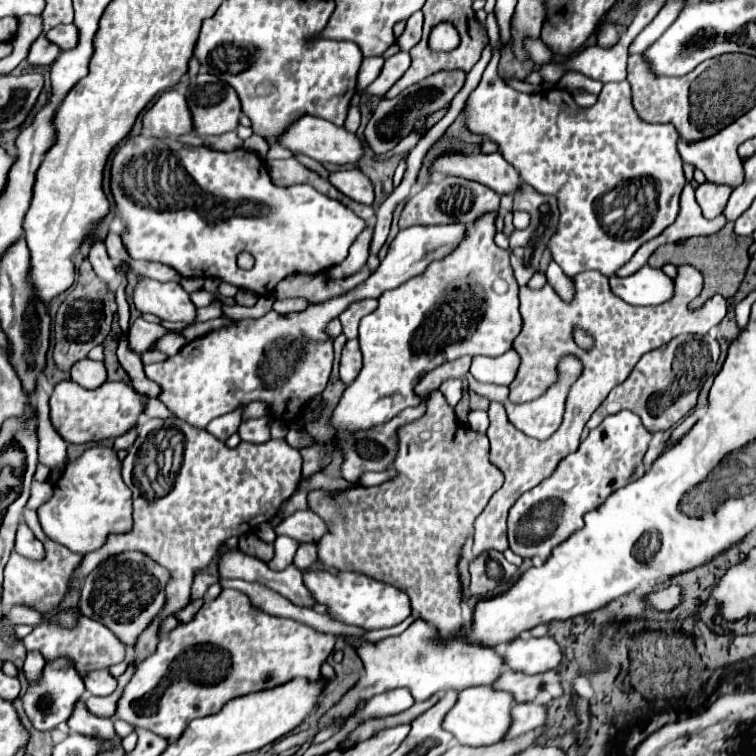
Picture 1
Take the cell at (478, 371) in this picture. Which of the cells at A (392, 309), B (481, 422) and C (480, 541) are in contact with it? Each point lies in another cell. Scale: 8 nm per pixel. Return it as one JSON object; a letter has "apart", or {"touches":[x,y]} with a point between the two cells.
{"A":{"touches":[493,356]},"B":"apart","C":{"touches":[518,366]}}

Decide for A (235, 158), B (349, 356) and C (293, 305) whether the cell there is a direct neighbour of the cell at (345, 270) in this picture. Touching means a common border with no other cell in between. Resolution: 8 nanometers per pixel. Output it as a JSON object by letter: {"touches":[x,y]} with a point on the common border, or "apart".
{"A":{"touches":[348,250]},"B":"apart","C":"apart"}

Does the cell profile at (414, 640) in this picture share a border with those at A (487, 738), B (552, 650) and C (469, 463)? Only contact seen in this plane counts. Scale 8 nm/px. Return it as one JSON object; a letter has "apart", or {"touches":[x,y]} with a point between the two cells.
{"A":{"touches":[476,685]},"B":{"touches":[505,662]},"C":{"touches":[437,628]}}

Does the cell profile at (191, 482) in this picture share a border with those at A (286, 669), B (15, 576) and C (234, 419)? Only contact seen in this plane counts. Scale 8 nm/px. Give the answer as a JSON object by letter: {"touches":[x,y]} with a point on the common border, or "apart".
{"A":{"touches":[152,651]},"B":{"touches":[79,567]},"C":{"touches":[214,435]}}

